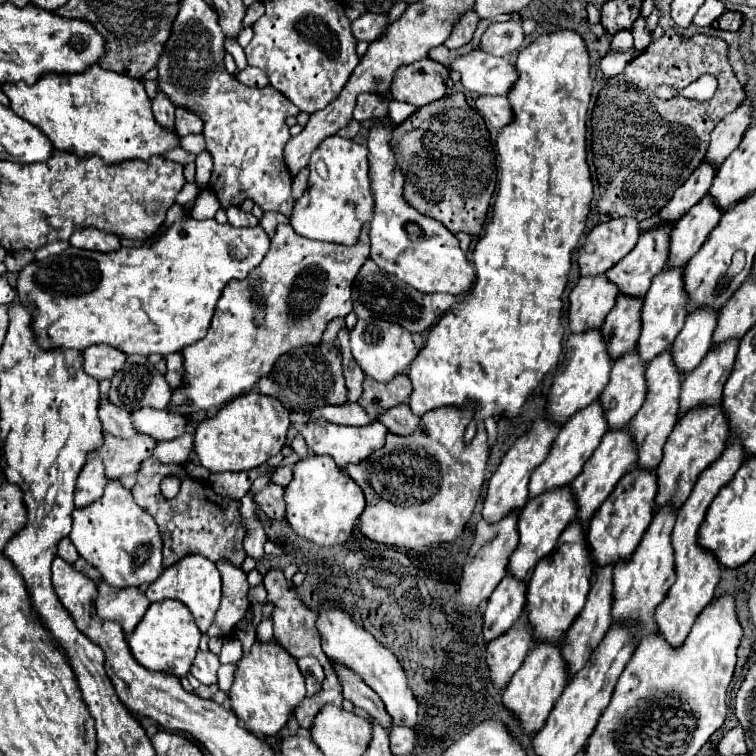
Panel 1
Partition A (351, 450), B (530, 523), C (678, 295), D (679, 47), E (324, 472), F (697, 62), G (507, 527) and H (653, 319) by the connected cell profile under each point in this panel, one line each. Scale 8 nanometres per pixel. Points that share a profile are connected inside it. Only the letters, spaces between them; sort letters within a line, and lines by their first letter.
A
B
C H
D F
E
G

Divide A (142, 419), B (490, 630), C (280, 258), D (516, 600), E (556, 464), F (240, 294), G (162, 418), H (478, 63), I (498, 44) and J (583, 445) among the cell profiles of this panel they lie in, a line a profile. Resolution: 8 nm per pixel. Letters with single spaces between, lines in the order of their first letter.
A G
B D
C F
E J
H
I

